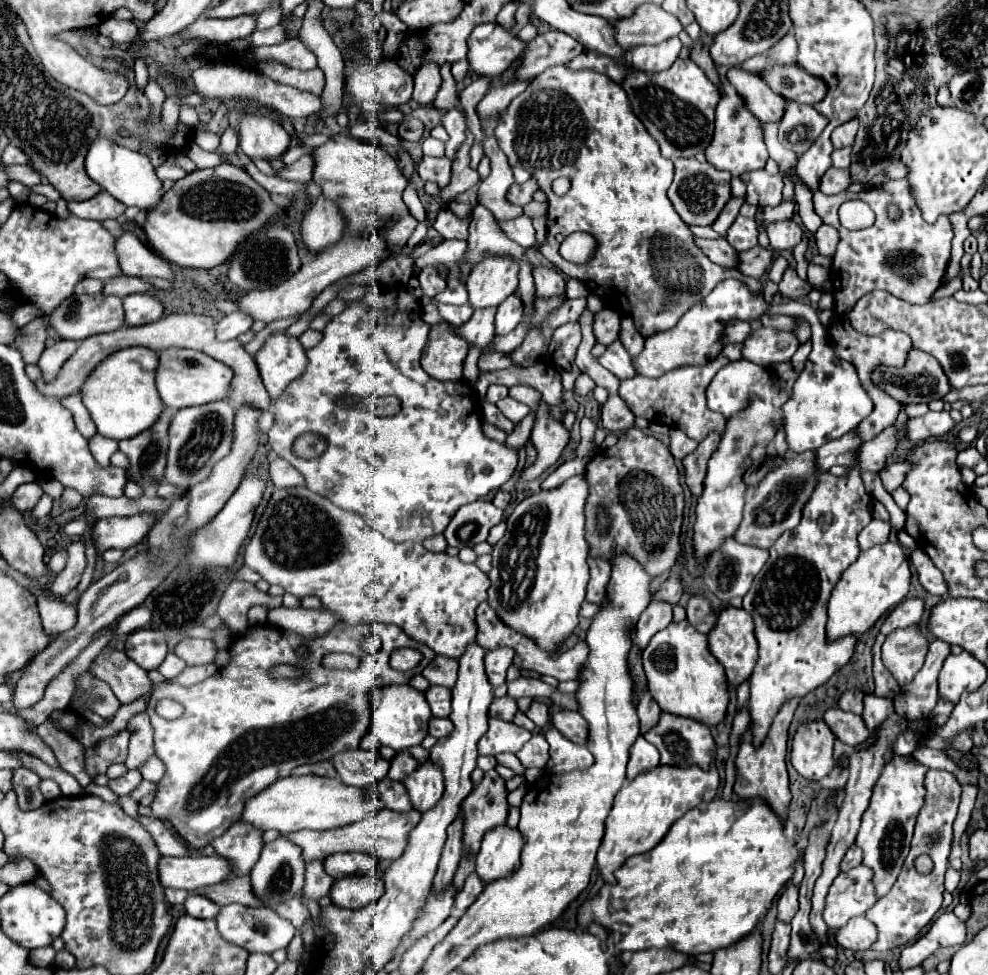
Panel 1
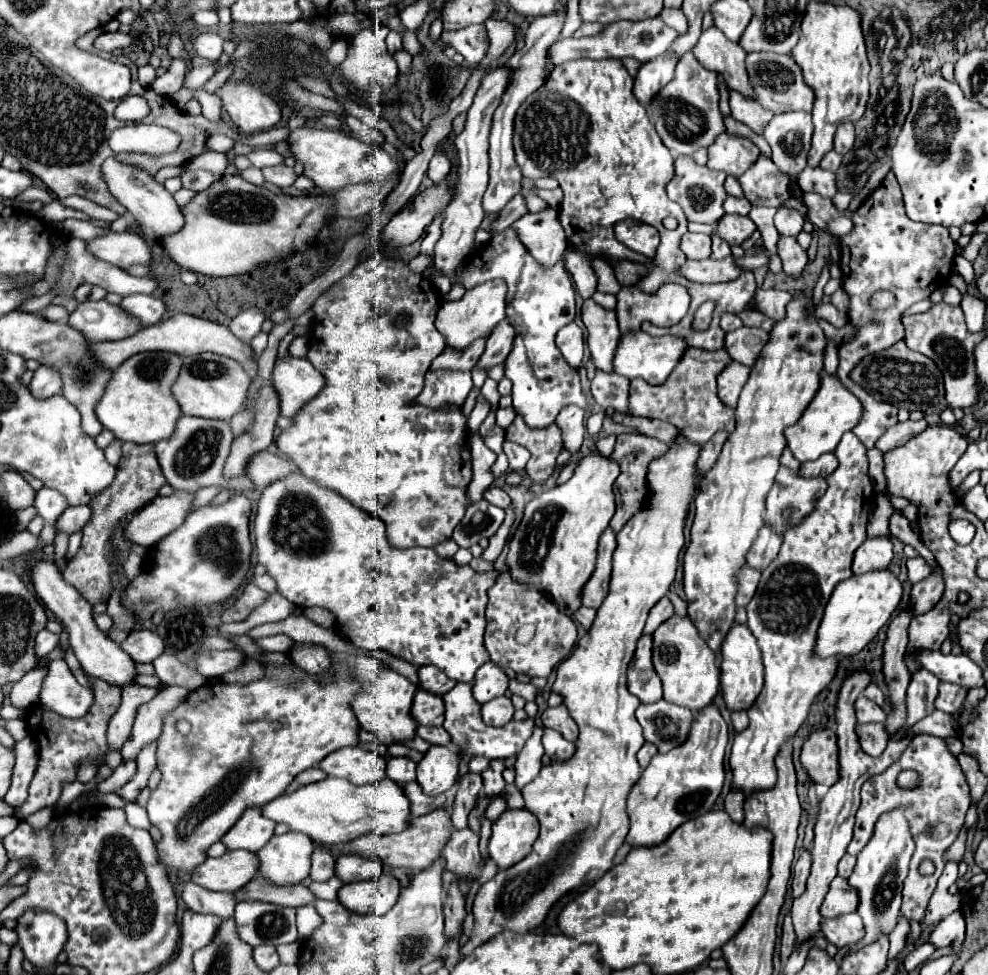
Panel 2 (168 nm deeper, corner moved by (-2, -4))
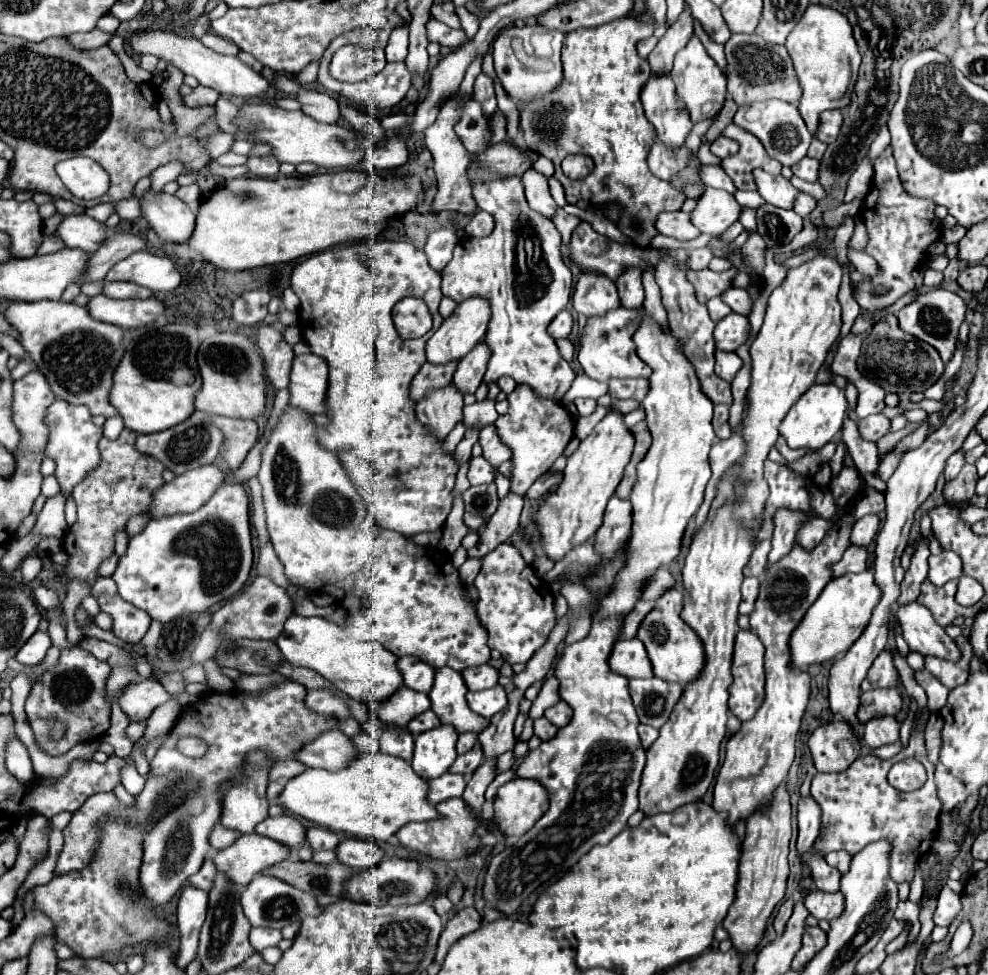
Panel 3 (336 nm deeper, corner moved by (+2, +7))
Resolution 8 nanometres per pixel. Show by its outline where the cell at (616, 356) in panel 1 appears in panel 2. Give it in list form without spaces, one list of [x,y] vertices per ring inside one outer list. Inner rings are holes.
[[[588,298],[582,306],[582,322],[588,330],[588,346],[594,364],[604,372],[613,372],[612,358],[620,340],[616,312]]]

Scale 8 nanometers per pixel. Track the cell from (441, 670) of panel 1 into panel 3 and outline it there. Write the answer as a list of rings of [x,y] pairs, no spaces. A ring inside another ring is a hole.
[[[406,655],[406,657],[398,659],[398,669],[404,675],[404,687],[410,687],[410,689],[422,691],[422,693],[430,693],[434,677],[436,677],[434,667],[430,667],[428,663],[424,663],[422,659],[418,659],[414,655]]]

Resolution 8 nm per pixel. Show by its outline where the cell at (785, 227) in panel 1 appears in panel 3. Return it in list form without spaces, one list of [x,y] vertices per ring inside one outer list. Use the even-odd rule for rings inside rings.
[[[754,171],[754,179],[758,183],[758,193],[766,199],[766,203],[780,207],[780,209],[792,209],[798,189],[786,181],[782,175],[774,177],[764,171]]]

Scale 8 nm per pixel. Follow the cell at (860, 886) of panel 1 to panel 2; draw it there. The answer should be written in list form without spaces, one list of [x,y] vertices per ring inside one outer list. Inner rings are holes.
[[[836,876],[830,884],[830,890],[820,906],[824,918],[834,918],[838,914],[848,914],[858,908],[858,892],[840,876]]]

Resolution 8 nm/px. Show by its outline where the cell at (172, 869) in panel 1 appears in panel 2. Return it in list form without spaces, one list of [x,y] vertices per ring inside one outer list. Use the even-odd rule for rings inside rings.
[[[232,850],[220,858],[208,858],[192,874],[192,882],[216,892],[234,892],[258,874],[258,858],[248,850]]]

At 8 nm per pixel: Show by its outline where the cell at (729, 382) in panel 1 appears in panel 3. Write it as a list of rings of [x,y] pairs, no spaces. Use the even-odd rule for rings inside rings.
[[[716,351],[716,375],[720,379],[732,383],[740,369],[742,369],[742,359],[736,353]]]

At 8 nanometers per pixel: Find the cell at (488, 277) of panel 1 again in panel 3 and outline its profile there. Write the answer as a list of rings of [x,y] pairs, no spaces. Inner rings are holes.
[[[470,295],[470,299],[464,299],[456,305],[456,309],[446,317],[440,325],[440,329],[434,333],[434,337],[426,343],[426,357],[430,363],[446,363],[446,361],[460,361],[472,347],[478,343],[490,323],[490,303],[480,295]]]

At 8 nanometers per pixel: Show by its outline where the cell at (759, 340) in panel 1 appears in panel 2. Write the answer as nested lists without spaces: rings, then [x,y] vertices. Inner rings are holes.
[[[742,326],[742,328],[726,334],[724,350],[730,354],[732,360],[736,360],[744,366],[752,366],[756,362],[756,358],[760,356],[766,340],[768,340],[768,332],[764,332],[762,328]]]

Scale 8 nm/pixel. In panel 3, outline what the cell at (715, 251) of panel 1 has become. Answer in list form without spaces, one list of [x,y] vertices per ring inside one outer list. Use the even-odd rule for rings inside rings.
[[[676,211],[676,213],[662,213],[656,219],[656,229],[662,235],[670,235],[678,241],[690,241],[696,239],[700,235],[700,231],[696,231],[696,227],[690,221],[690,215],[684,211]]]

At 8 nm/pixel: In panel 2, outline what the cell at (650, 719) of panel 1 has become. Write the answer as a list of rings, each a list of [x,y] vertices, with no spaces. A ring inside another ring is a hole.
[[[642,636],[634,660],[628,666],[628,690],[644,704],[658,702],[662,698],[662,684],[652,666],[652,636]]]

